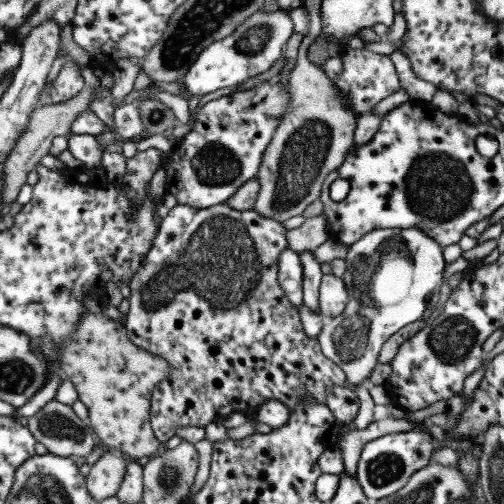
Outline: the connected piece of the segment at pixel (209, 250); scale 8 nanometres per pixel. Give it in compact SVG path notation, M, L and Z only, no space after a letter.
M227 203L196 209L188 205L176 205L165 210L156 238L152 240L152 248L148 250L140 270L130 280L130 312L122 319L126 325L129 340L140 349L160 355L171 365L171 375L166 381L160 382L150 398L150 422L156 438L160 443L167 442L176 435L176 428L182 426L205 427L210 422L222 422L234 412L242 412L249 418L253 417L258 406L262 406L268 398L280 400L289 410L294 410L298 402L306 398L314 398L318 402L326 402L326 390L330 386L347 385L346 374L338 364L323 355L316 339L310 339L304 333L299 310L286 299L286 294L278 281L278 260L282 250L288 248L286 228L272 218L260 216L253 208L250 210L234 210Z

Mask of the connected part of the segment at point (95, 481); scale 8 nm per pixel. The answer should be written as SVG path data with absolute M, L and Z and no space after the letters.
M106 450L90 469L86 477L86 489L94 500L99 503L104 498L117 496L120 482L124 482L128 460L119 452Z

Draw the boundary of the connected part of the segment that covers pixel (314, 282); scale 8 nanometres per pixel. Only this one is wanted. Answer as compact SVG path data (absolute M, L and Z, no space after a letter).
M304 250L298 252L300 261L302 261L302 290L303 290L303 304L312 310L313 314L321 315L319 302L319 286L324 274L320 270L320 262L314 256L314 251Z

